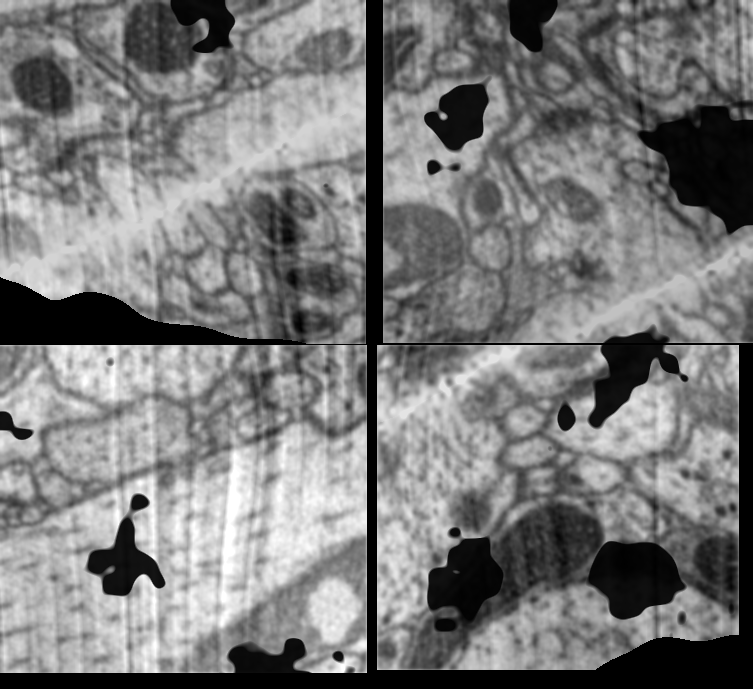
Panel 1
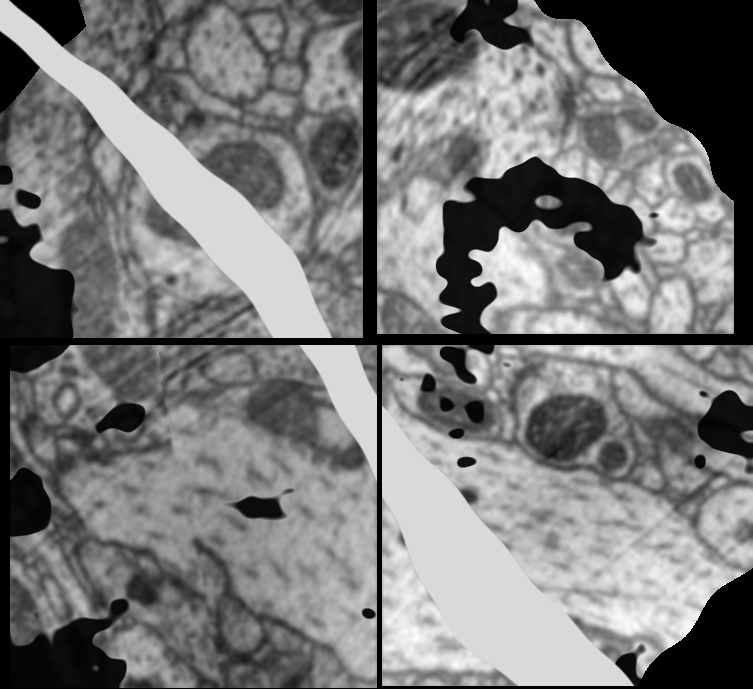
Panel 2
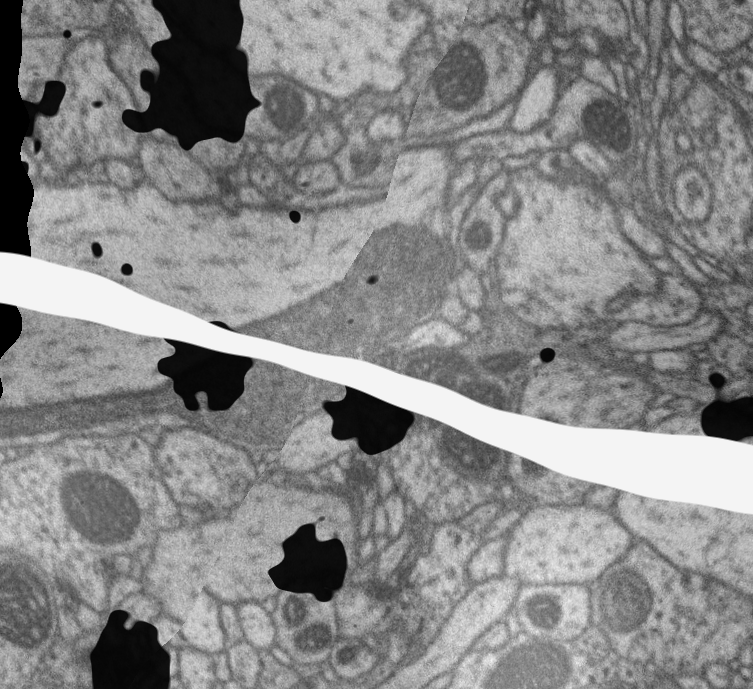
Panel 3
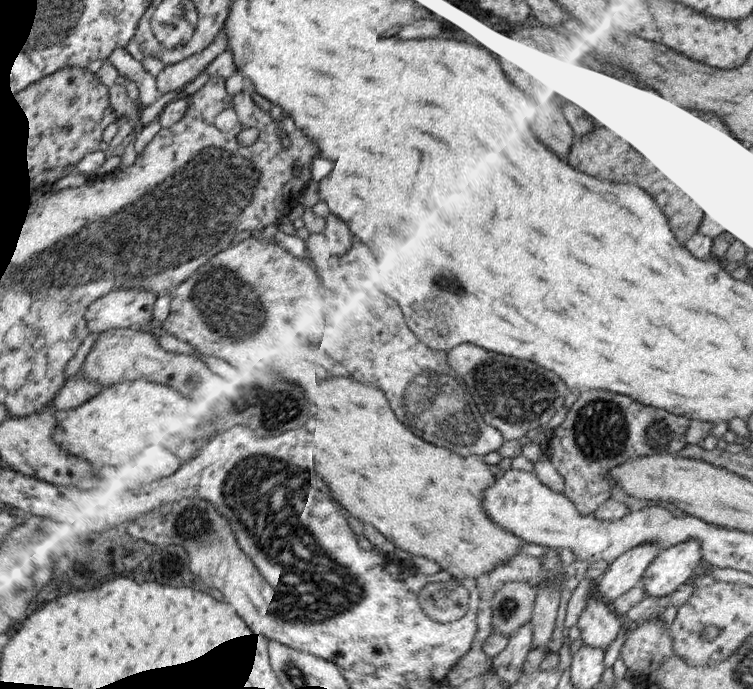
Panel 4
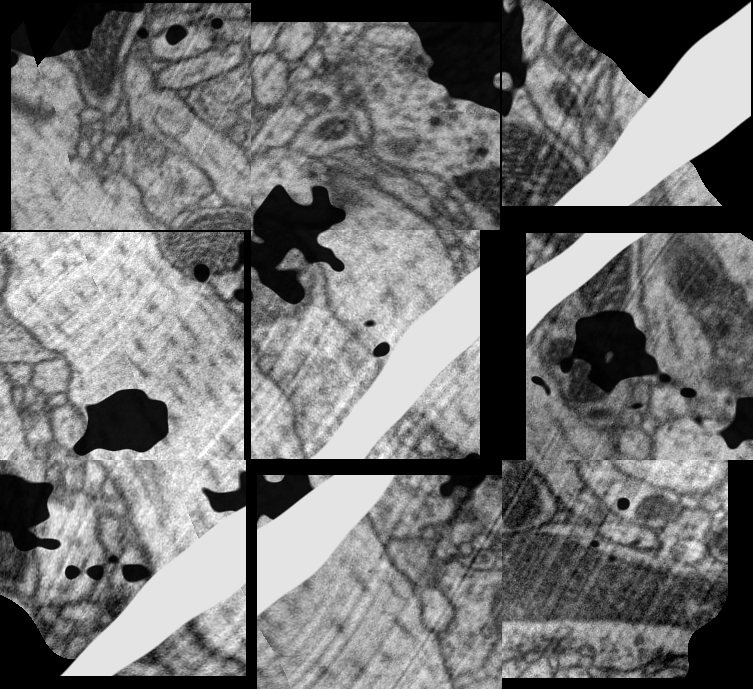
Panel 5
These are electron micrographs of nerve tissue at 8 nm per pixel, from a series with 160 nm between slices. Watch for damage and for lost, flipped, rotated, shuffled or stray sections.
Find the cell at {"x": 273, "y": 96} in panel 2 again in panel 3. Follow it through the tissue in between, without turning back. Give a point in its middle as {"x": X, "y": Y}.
{"x": 490, "y": 562}

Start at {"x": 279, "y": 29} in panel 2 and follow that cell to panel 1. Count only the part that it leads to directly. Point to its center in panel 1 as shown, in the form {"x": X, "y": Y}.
{"x": 590, "y": 475}

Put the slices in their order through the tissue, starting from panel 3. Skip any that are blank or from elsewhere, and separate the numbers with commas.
3, 1, 2, 4, 5

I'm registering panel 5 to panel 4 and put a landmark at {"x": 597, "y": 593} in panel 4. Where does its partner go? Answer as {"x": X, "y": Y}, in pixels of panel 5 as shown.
{"x": 260, "y": 76}

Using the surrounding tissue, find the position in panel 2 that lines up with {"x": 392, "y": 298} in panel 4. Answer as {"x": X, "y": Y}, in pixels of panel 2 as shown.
{"x": 309, "y": 391}

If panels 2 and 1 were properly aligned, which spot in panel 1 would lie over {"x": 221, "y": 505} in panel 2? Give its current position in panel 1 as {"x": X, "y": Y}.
{"x": 391, "y": 130}

